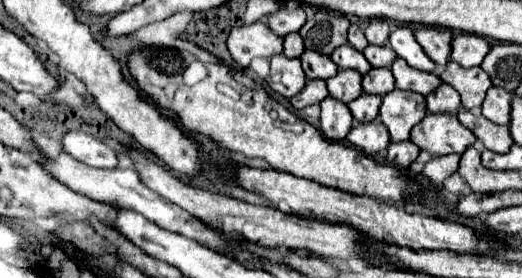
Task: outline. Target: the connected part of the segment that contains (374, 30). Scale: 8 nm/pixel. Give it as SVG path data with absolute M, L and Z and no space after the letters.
M373 19L369 23L369 27L365 29L365 37L373 45L385 45L389 39L389 31L391 31L391 27L389 27L387 19Z

